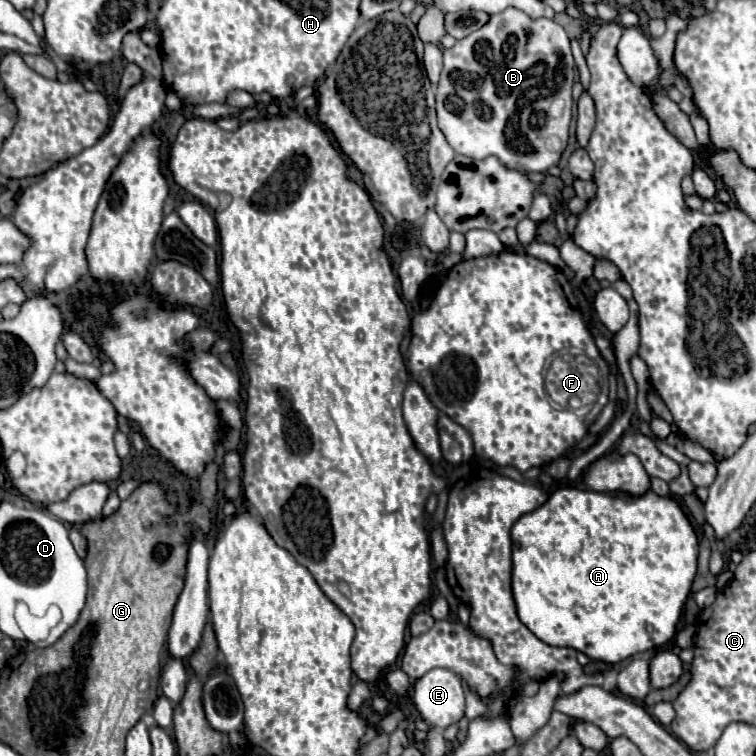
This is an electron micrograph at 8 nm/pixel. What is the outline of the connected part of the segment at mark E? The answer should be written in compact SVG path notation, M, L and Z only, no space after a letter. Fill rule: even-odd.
M433 668L415 682L415 706L421 718L437 728L447 728L461 720L465 712L465 692L461 678L447 668Z

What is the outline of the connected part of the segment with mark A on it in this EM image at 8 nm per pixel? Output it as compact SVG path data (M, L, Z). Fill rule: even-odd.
M559 488L549 496L549 500L539 506L539 510L523 514L515 526L511 528L511 540L513 540L513 596L517 604L517 614L521 622L543 642L551 646L569 646L583 654L587 654L593 660L603 660L609 664L617 664L637 652L653 650L657 646L663 646L669 642L677 632L677 622L681 618L683 604L689 596L691 582L694 581L697 572L699 554L699 540L697 534L681 510L679 502L667 496L657 496L653 490L647 490L641 496L631 494L605 494L605 492L593 492L583 488Z

